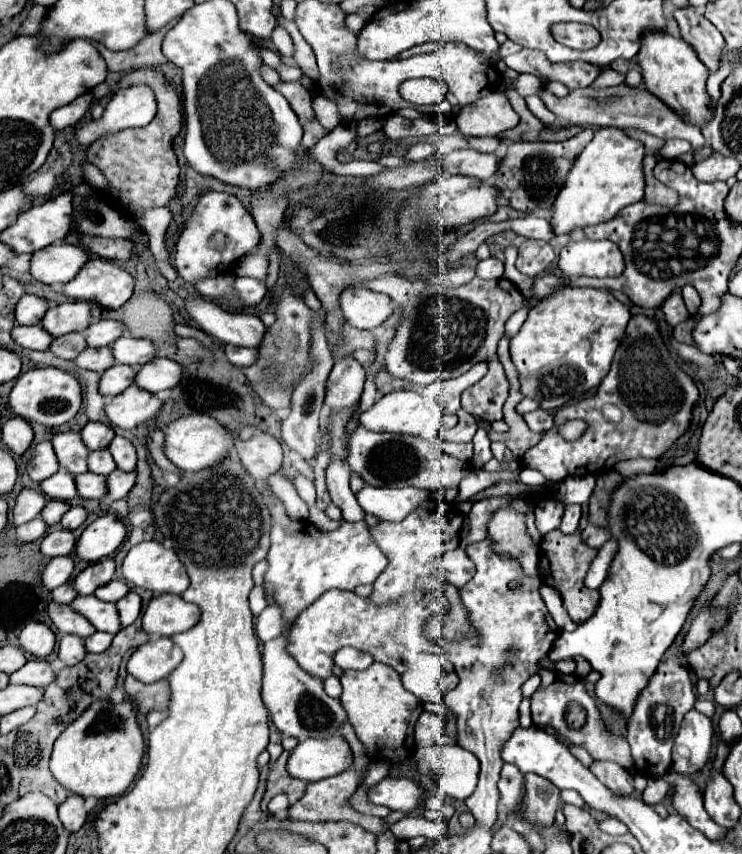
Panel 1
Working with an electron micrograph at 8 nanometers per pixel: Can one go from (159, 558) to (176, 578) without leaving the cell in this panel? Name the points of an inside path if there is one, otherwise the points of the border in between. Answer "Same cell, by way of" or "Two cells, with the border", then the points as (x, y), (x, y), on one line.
Same cell, by way of (161, 574)

